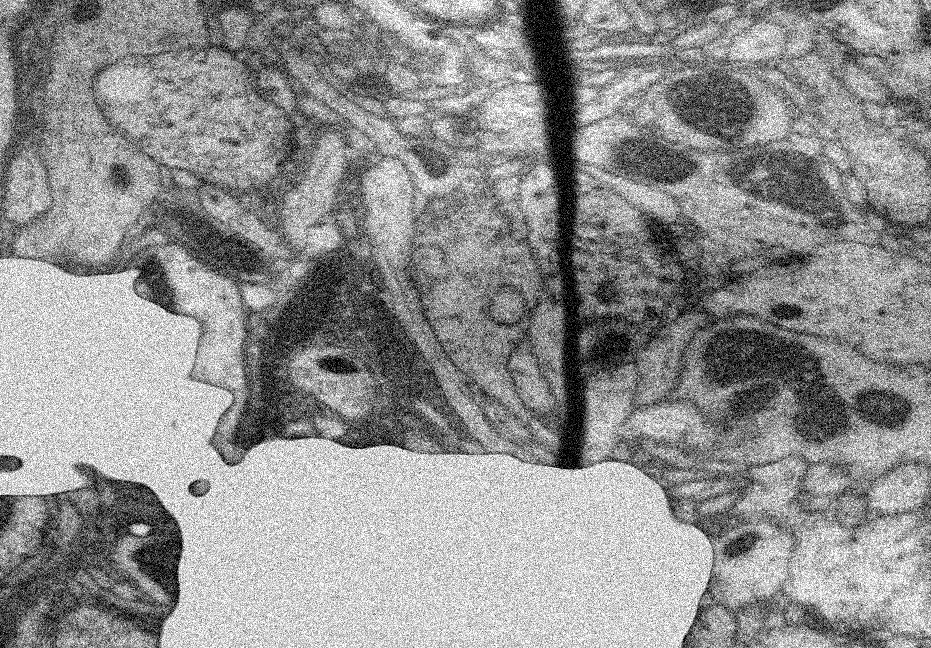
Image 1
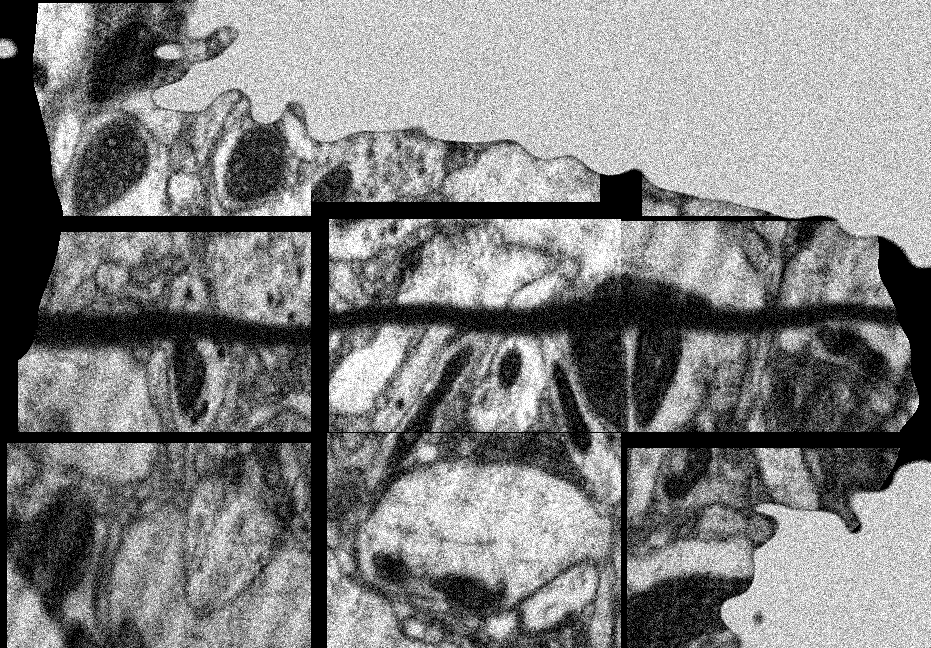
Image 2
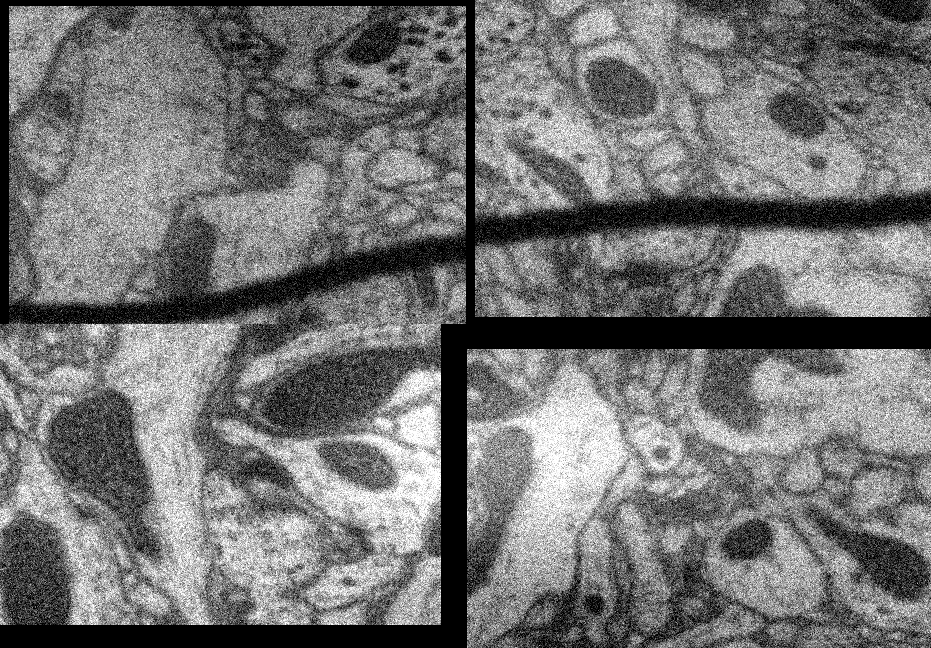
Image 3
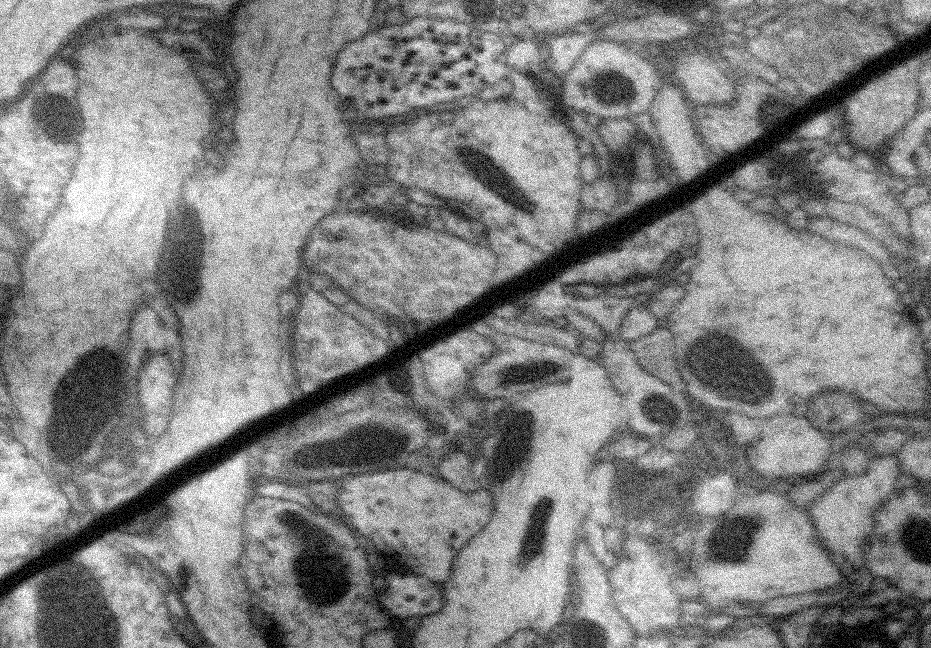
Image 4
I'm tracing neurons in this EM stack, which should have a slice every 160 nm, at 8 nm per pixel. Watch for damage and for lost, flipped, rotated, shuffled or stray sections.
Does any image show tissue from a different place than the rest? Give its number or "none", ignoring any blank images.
none

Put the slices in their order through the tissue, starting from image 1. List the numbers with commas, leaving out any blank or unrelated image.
1, 2, 3, 4

